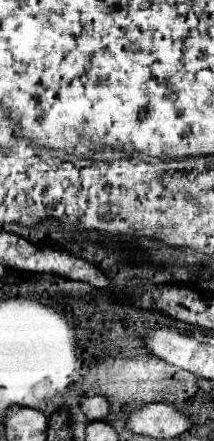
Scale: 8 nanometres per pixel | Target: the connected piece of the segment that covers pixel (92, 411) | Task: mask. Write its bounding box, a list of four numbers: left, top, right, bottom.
[81,395,111,421]

